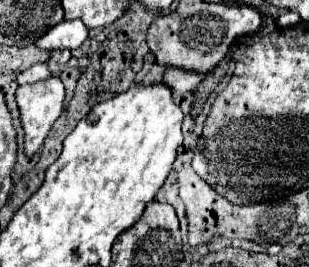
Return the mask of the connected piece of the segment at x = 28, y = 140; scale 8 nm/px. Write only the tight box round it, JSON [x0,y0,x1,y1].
[16,77,64,155]

